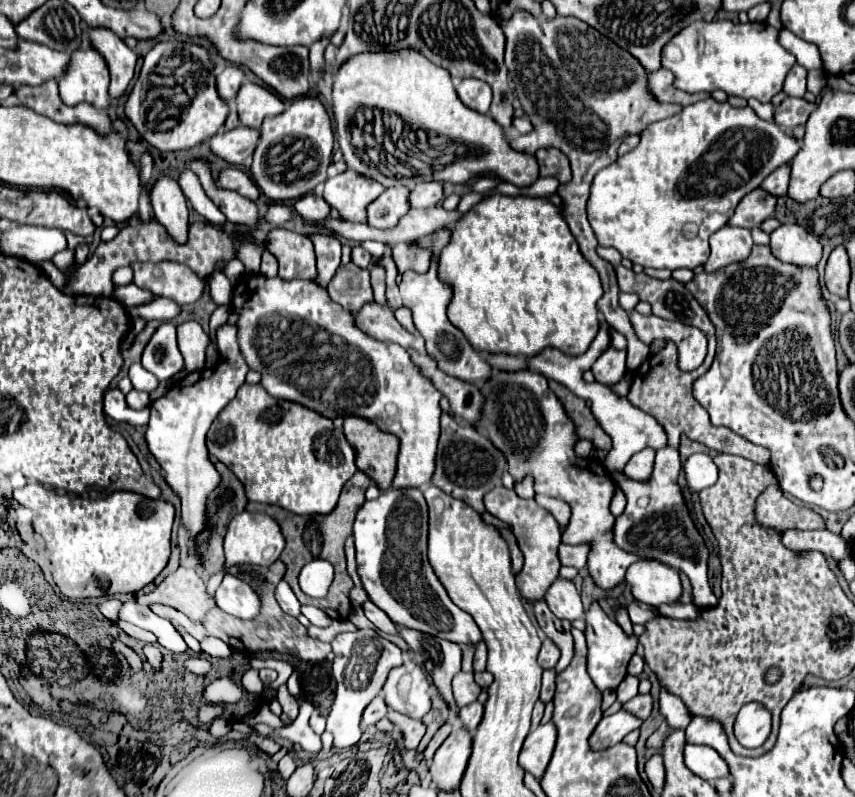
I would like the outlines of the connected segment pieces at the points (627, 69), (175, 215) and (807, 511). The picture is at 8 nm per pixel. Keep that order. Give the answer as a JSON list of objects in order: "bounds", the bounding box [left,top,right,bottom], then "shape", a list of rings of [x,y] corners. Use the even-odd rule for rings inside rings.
[{"bounds":[496,10,682,372],"shape":[[[516,10],[510,18],[496,20],[506,36],[506,66],[516,84],[516,96],[534,126],[530,134],[514,138],[512,148],[535,154],[540,148],[554,146],[568,156],[572,164],[572,180],[558,188],[558,194],[564,200],[562,210],[574,238],[578,240],[580,252],[600,274],[604,296],[598,302],[598,310],[614,330],[626,336],[626,366],[634,372],[648,358],[650,348],[636,336],[628,312],[618,304],[620,288],[616,284],[612,264],[596,254],[598,242],[586,218],[586,202],[596,172],[616,160],[618,146],[626,138],[624,134],[640,134],[648,124],[678,114],[682,106],[660,106],[648,94],[646,70],[636,62],[636,58],[578,18],[556,16],[552,20],[544,18],[542,22],[526,10]]]},{"bounds":[150,176,188,242],"shape":[[[160,176],[150,186],[150,198],[152,198],[156,220],[178,242],[186,242],[186,236],[188,236],[188,208],[186,208],[186,198],[184,198],[178,182],[170,176]]]},{"bounds":[756,486,826,530],"shape":[[[770,486],[766,488],[758,500],[756,500],[756,522],[766,528],[774,530],[788,530],[788,528],[798,528],[798,530],[824,530],[826,522],[822,520],[820,514],[816,514],[808,506],[796,506],[790,502],[780,486]]]}]

